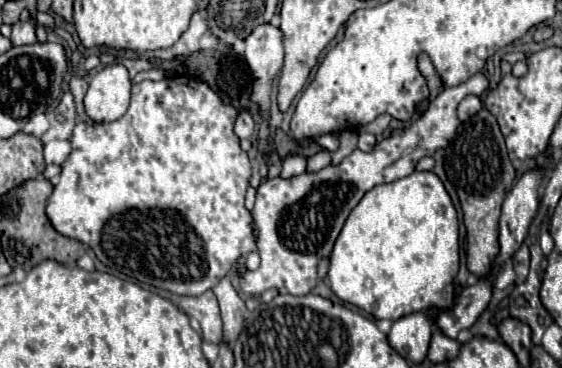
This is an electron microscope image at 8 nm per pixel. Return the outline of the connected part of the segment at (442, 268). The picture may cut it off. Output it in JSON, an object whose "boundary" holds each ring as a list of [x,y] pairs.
{"boundary":[[[415,171],[393,183],[377,185],[351,211],[341,235],[335,241],[329,265],[329,285],[333,293],[367,311],[375,319],[399,319],[425,307],[447,307],[451,281],[459,267],[459,219],[441,179],[433,171]]]}

